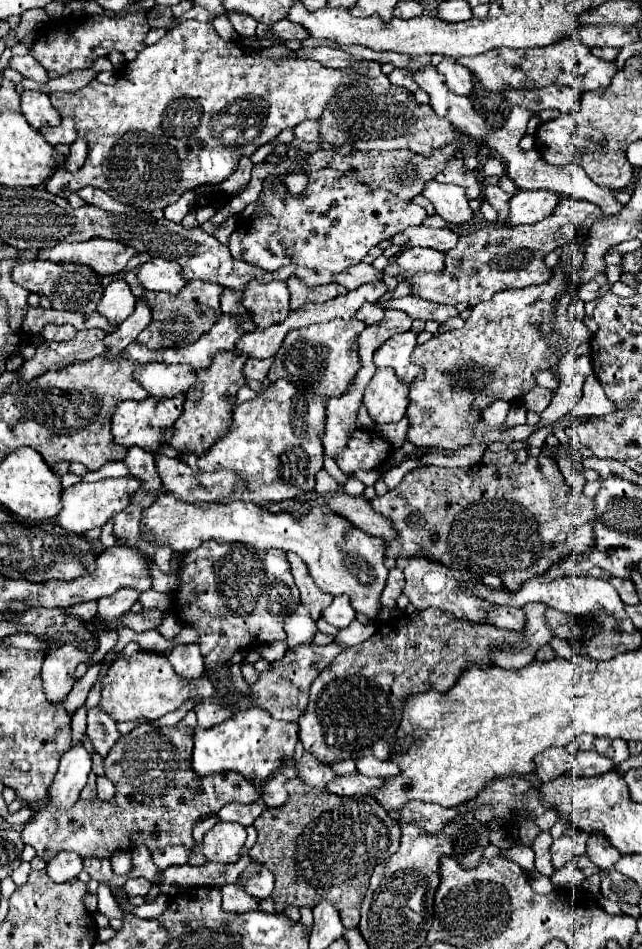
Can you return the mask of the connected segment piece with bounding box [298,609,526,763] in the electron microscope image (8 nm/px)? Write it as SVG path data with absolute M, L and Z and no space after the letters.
M424 609L414 615L398 615L396 619L388 619L380 623L376 633L360 645L346 647L330 667L326 667L310 689L310 703L306 713L300 717L300 741L308 753L318 757L322 763L334 763L344 759L360 759L366 755L374 755L376 759L392 757L392 739L400 727L402 709L406 699L414 693L422 691L450 691L460 679L466 665L492 667L494 659L490 655L492 649L506 647L524 647L524 635L514 631L502 631L494 625L472 625L466 621L456 621L452 615L438 609Z

